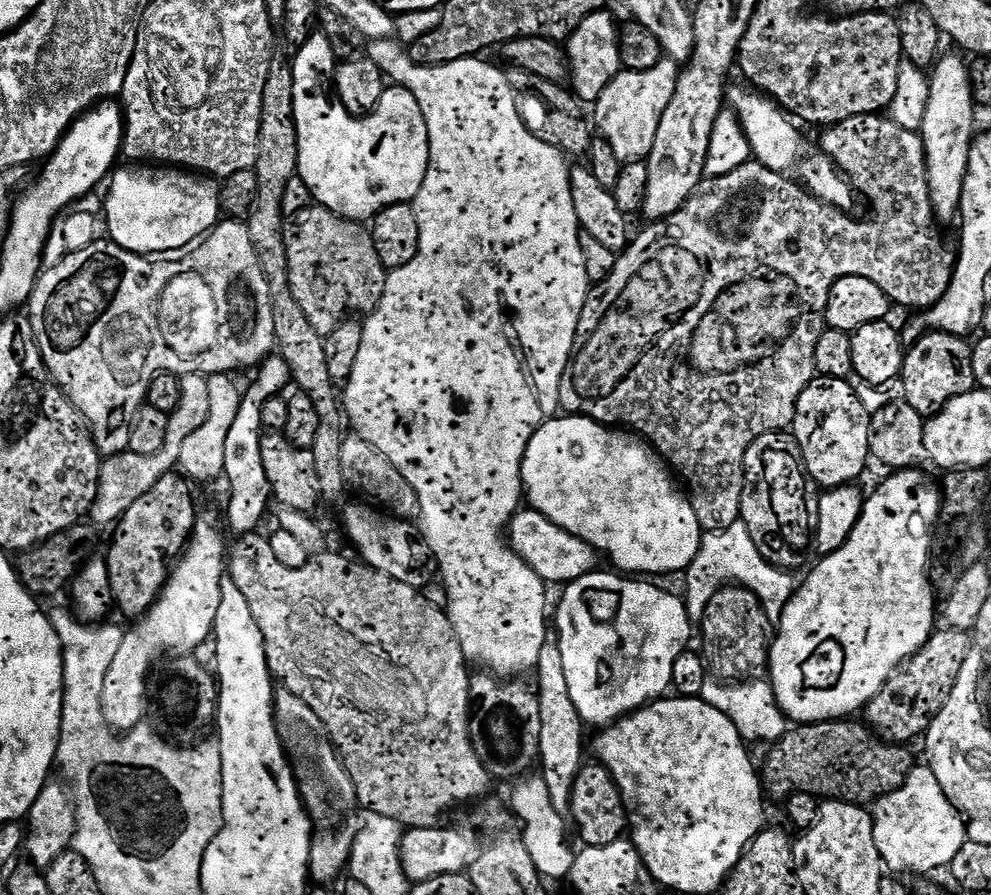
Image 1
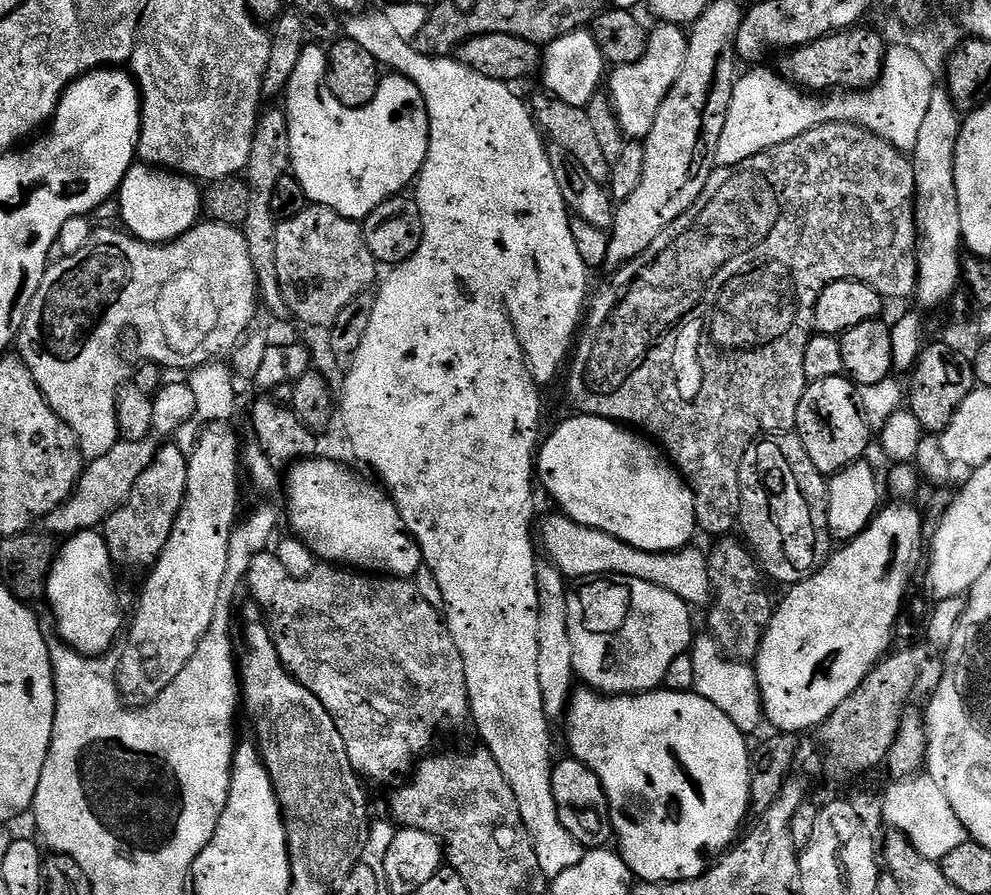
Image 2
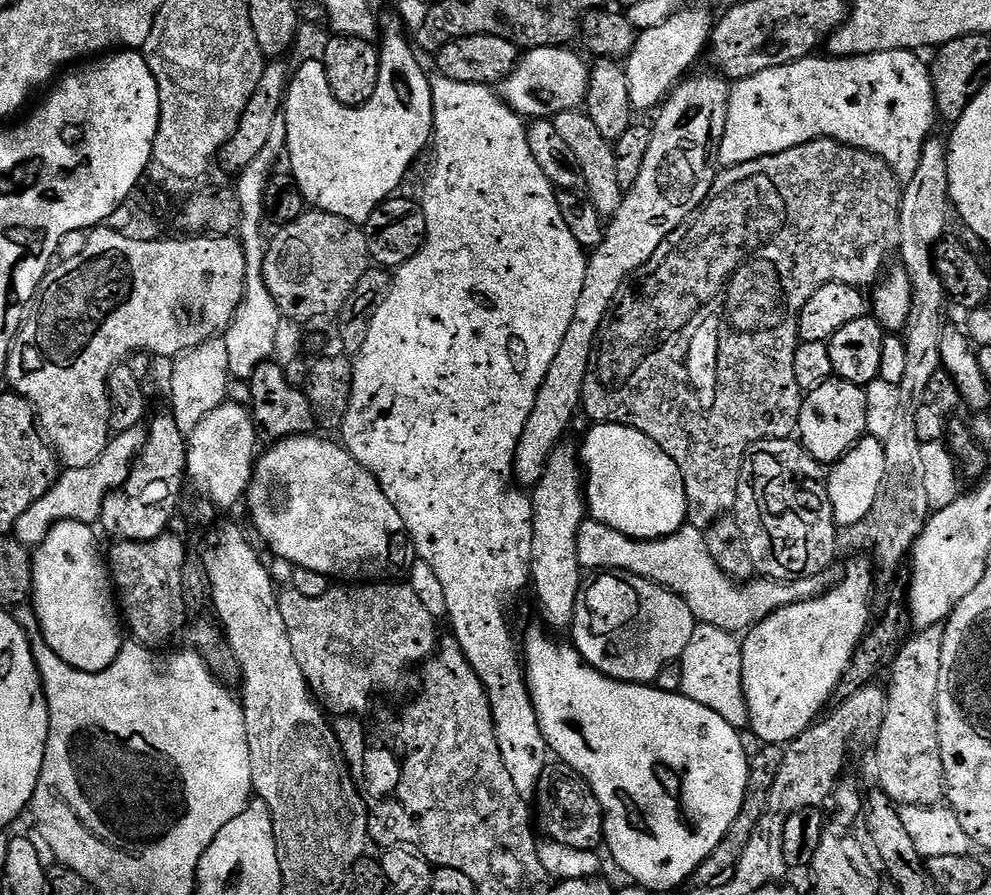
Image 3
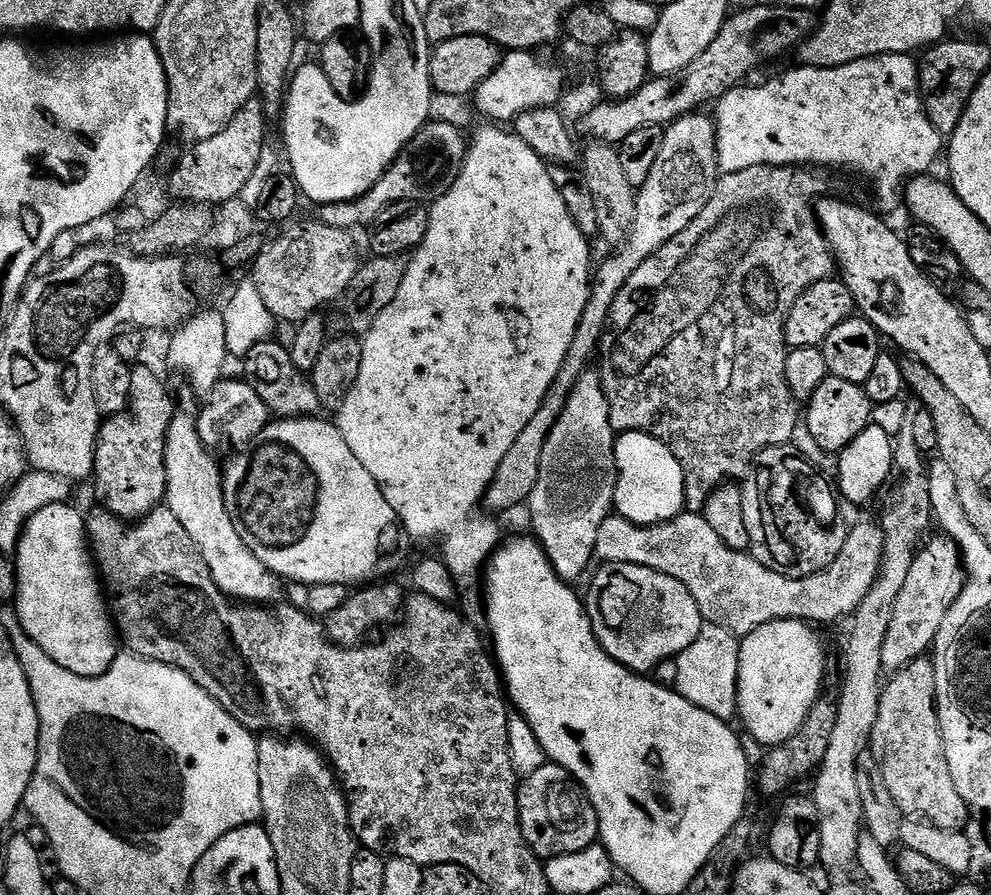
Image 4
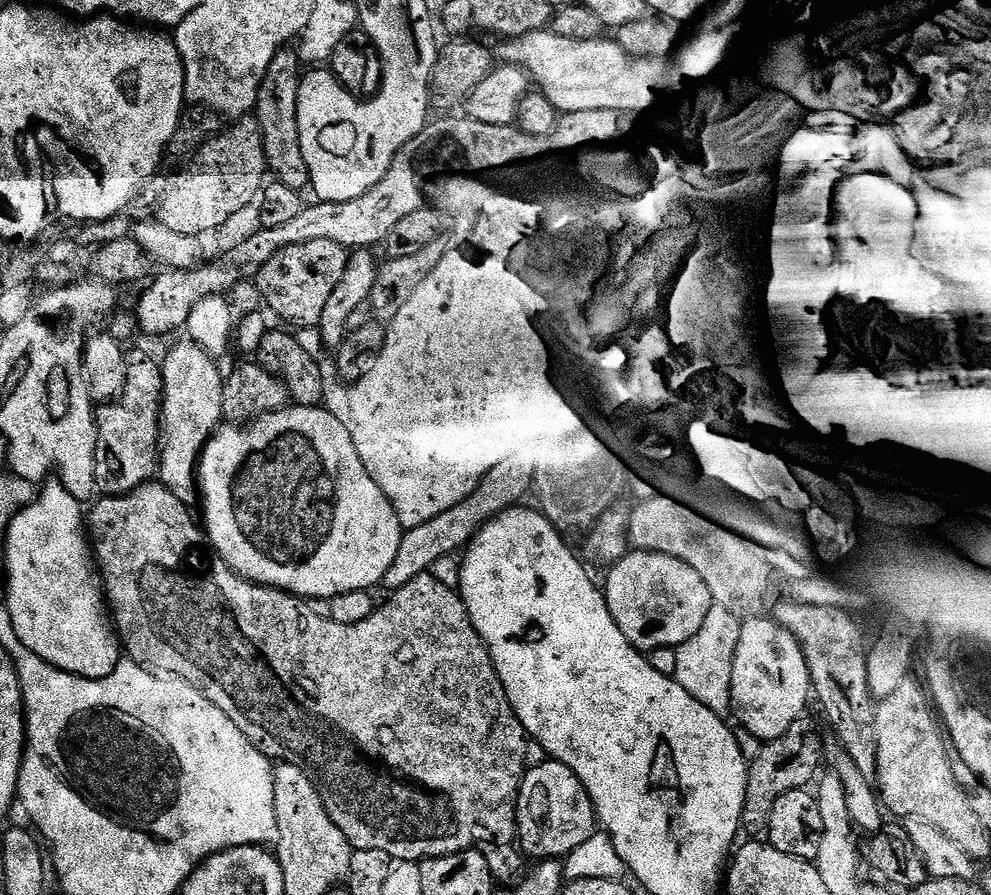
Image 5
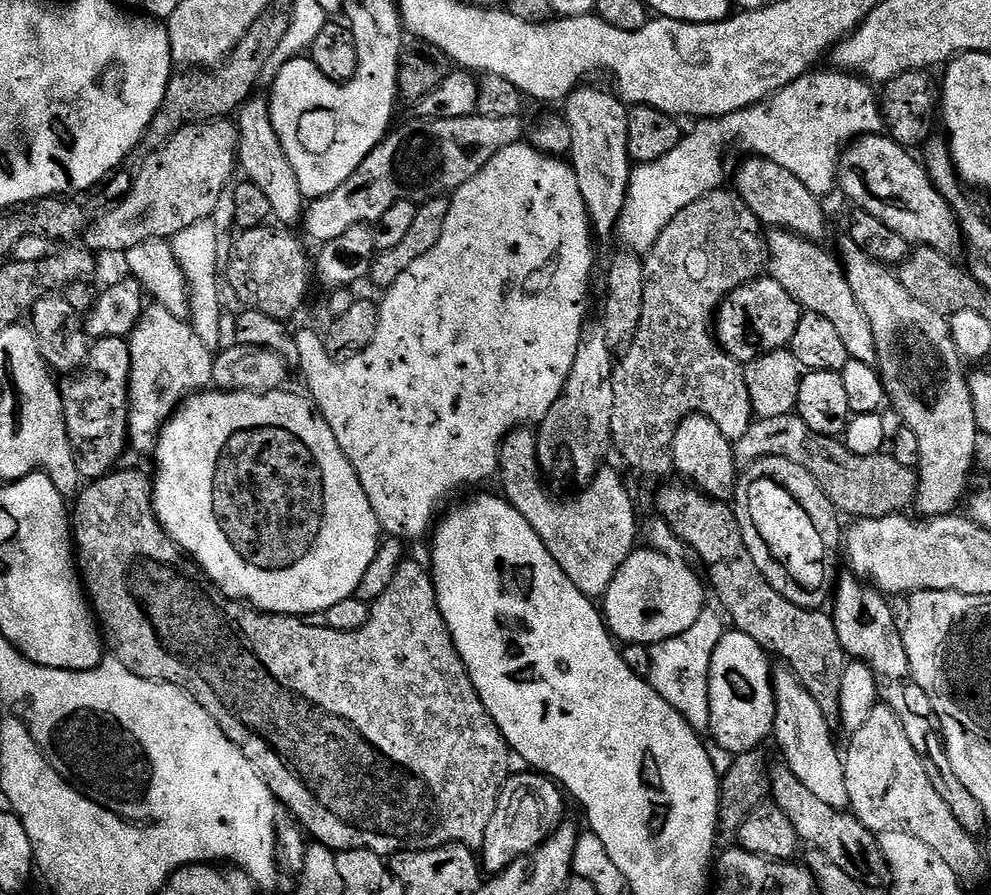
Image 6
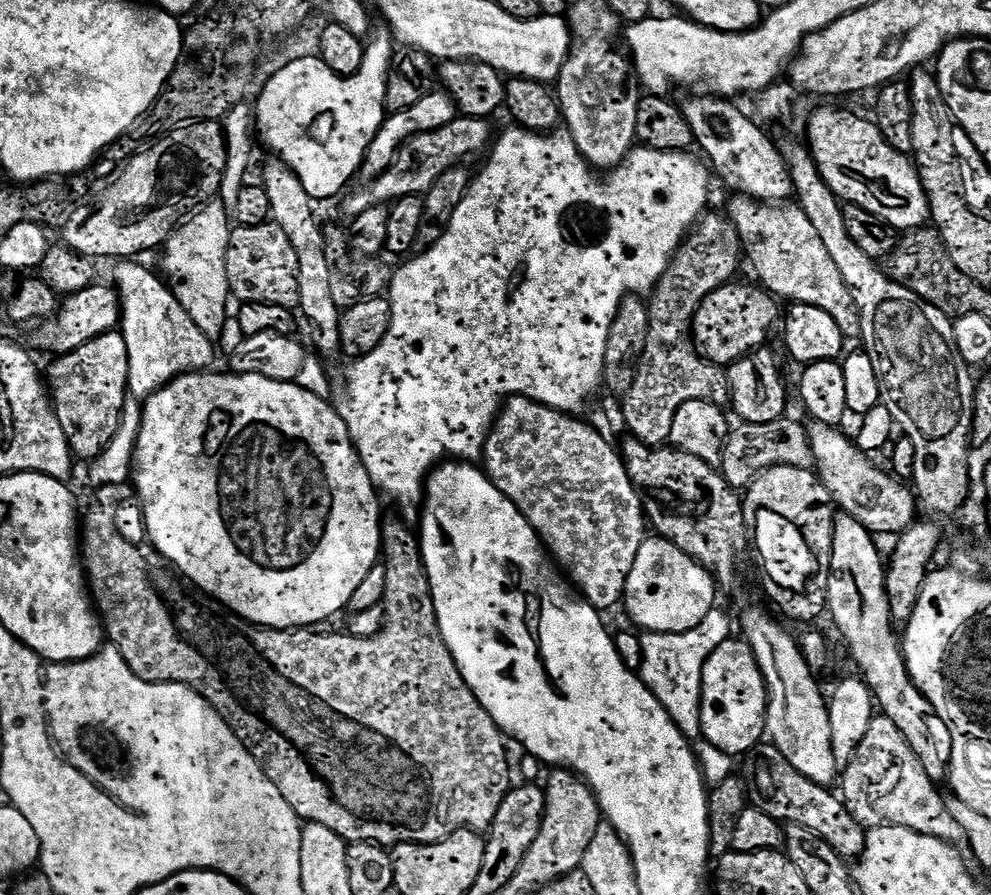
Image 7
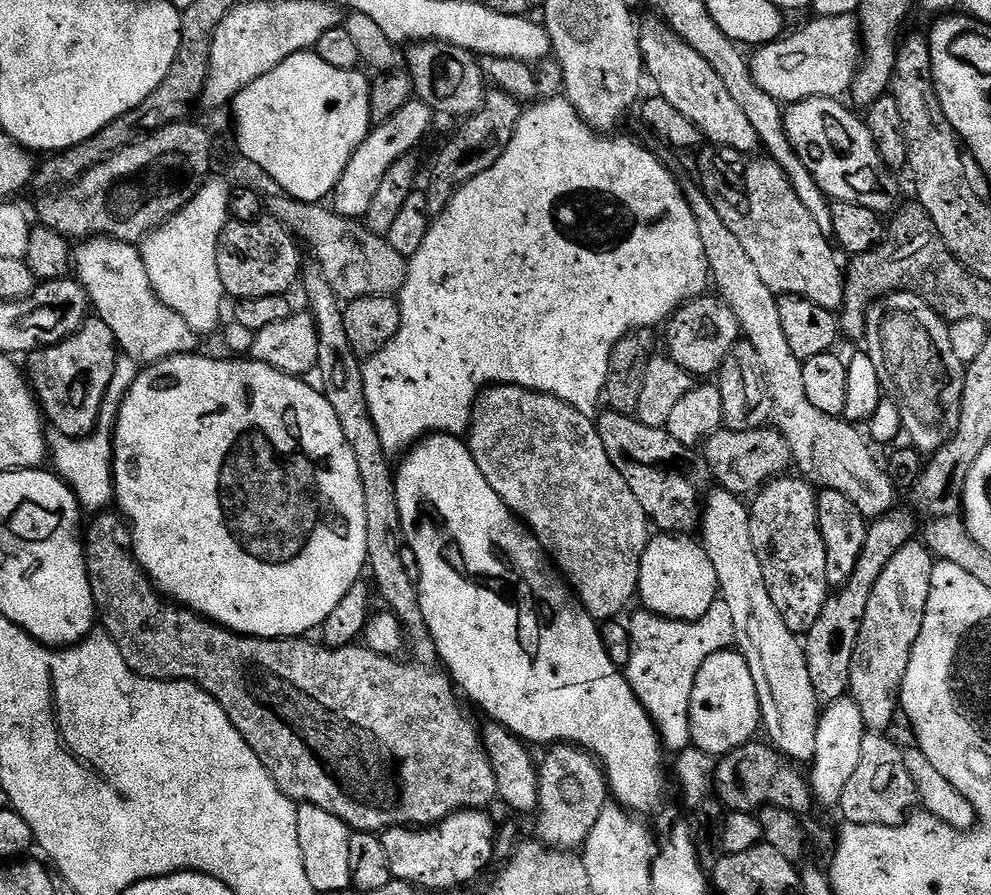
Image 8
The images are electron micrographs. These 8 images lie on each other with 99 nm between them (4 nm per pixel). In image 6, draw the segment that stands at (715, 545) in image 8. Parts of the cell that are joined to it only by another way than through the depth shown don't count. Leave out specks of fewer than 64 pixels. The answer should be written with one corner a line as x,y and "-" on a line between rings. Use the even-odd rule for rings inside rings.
780,666
774,672
774,691
776,694
776,726
774,740
780,743
784,751
783,763
816,797
822,798
829,806
847,809
848,782
844,773
845,757
836,749
836,740
832,737
829,717
824,715
803,681
788,666

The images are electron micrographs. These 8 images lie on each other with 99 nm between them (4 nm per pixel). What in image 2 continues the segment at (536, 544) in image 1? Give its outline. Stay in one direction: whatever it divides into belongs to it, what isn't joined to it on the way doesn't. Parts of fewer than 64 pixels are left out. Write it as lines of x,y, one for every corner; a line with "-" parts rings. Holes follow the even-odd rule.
563,514
555,515
541,528
539,525
538,540
542,545
543,555
544,552
548,555
545,557
565,578
579,582
588,576
629,576
642,582
650,582
654,586
662,586
690,606
704,603
707,605
713,599
712,579
708,576
708,558
696,546
681,548
679,552
646,552
602,530
576,524

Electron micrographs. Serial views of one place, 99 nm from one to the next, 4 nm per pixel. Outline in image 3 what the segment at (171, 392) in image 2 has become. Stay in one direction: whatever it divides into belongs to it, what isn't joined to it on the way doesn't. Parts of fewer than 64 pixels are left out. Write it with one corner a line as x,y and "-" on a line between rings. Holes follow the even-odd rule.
147,427
131,428
125,432
113,435
109,439
106,450
98,458
98,462
90,462
90,466
81,468
64,468
56,477
56,484
22,518
18,518
14,529
14,538
20,544
26,545
29,550
35,550
46,538
46,534
58,522
82,522
83,524
95,525
102,514
102,506
106,498
113,492
123,489
132,472
132,466
140,459
140,452
148,441

